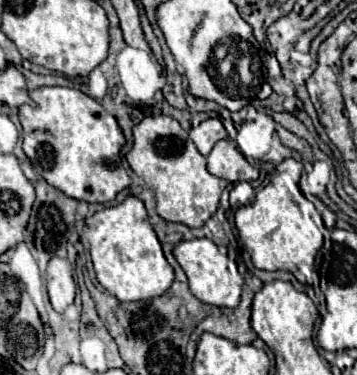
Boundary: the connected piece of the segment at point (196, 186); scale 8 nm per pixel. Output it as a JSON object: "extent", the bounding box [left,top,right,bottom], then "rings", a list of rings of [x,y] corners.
{"extent":[126,118,222,228],"rings":[[[144,118],[134,126],[134,146],[126,154],[130,168],[154,190],[156,212],[166,222],[200,228],[216,212],[222,194],[220,180],[206,170],[206,158],[198,152],[188,132],[170,118]]]}

